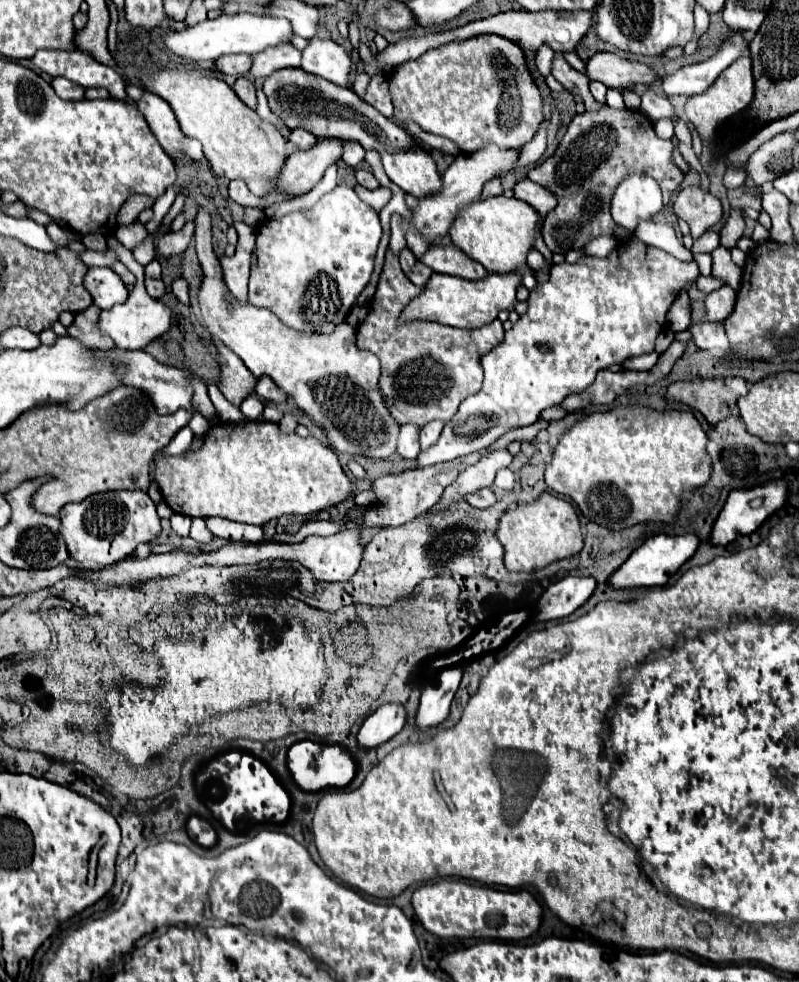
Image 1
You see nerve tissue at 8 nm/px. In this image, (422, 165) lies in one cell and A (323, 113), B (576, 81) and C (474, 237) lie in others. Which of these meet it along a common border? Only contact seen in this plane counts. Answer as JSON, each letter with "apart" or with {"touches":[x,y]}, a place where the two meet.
{"A":{"touches":[401,149]},"B":"apart","C":"apart"}

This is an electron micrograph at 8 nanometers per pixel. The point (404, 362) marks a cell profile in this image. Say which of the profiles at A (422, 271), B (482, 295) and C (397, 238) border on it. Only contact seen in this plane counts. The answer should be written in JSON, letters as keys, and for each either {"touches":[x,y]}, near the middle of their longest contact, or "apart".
{"A":{"touches":[412,282]},"B":{"touches":[437,322]},"C":{"touches":[392,251]}}

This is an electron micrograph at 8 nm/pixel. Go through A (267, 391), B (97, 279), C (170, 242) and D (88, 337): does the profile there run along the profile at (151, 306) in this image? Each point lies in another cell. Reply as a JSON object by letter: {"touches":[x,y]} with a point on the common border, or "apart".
{"A":"apart","B":{"touches":[118,303]},"C":"apart","D":{"touches":[104,331]}}

